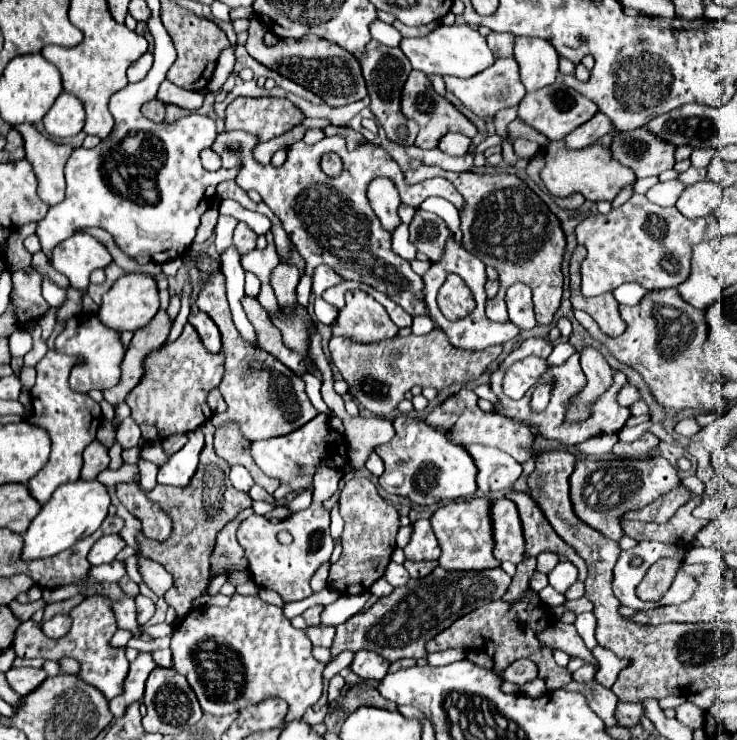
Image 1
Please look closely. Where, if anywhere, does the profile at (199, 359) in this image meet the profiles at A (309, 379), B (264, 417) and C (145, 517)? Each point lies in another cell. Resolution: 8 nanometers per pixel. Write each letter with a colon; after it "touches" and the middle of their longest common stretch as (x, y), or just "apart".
A: apart
B: touches (223, 368)
C: apart

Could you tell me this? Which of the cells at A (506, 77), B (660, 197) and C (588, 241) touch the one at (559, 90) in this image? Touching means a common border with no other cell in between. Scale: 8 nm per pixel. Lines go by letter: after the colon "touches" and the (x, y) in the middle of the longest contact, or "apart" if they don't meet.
A: touches (521, 100)
B: apart
C: apart

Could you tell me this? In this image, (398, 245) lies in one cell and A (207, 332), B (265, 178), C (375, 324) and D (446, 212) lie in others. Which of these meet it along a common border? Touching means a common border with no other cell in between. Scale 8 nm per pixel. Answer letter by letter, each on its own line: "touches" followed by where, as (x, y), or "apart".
A: apart
B: touches (394, 252)
C: apart
D: apart

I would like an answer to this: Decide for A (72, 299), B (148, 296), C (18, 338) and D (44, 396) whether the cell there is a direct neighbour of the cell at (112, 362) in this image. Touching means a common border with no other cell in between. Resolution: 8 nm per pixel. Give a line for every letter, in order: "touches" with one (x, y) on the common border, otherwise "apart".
A: touches (74, 316)
B: touches (107, 325)
C: apart
D: touches (71, 387)

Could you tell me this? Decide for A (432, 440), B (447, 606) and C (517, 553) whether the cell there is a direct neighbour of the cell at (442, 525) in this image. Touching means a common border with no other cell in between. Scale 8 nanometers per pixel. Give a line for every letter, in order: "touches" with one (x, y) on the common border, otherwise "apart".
A: touches (448, 500)
B: touches (466, 570)
C: touches (492, 533)

